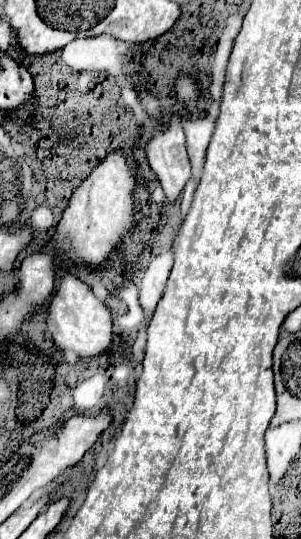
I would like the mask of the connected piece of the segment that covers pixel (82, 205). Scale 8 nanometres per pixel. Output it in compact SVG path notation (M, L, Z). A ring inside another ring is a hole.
M120 151L110 153L92 175L74 191L68 209L62 215L58 231L54 235L54 247L64 249L78 263L102 265L120 237L132 227L132 191L134 191L134 173L126 165L126 159Z

